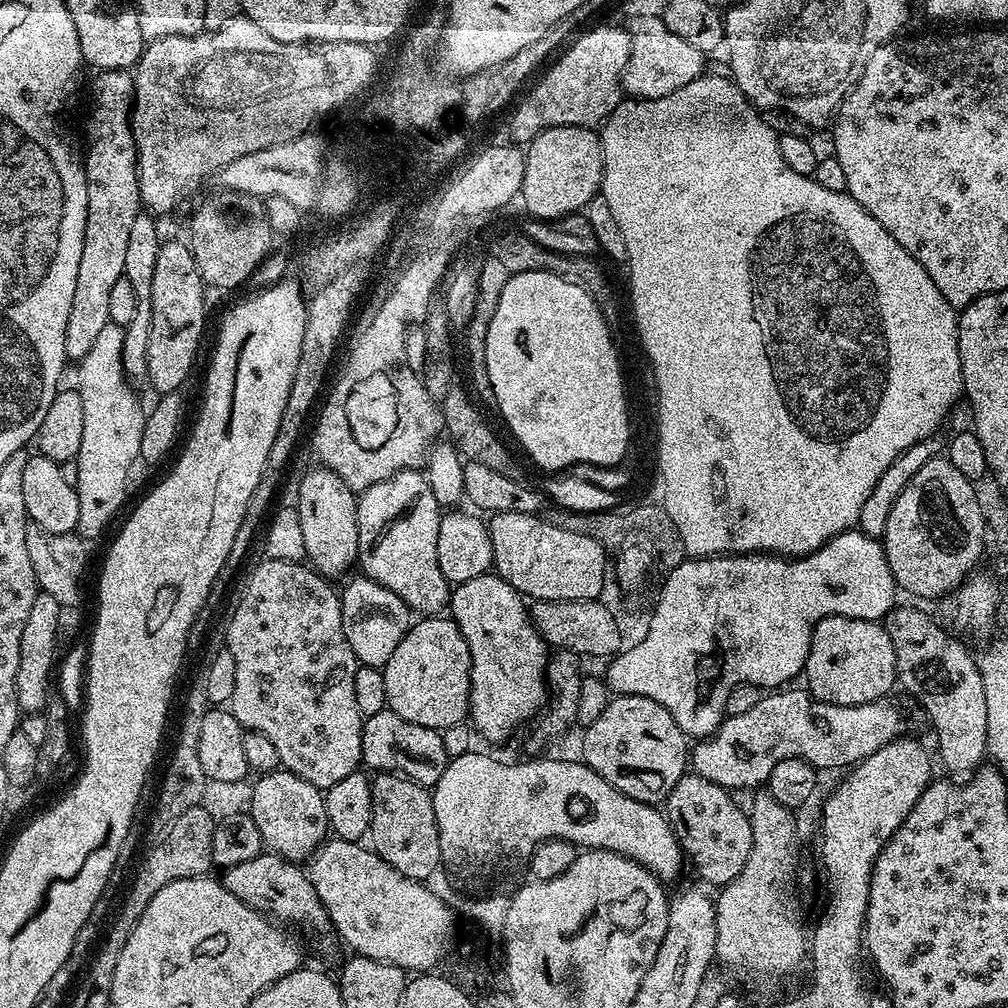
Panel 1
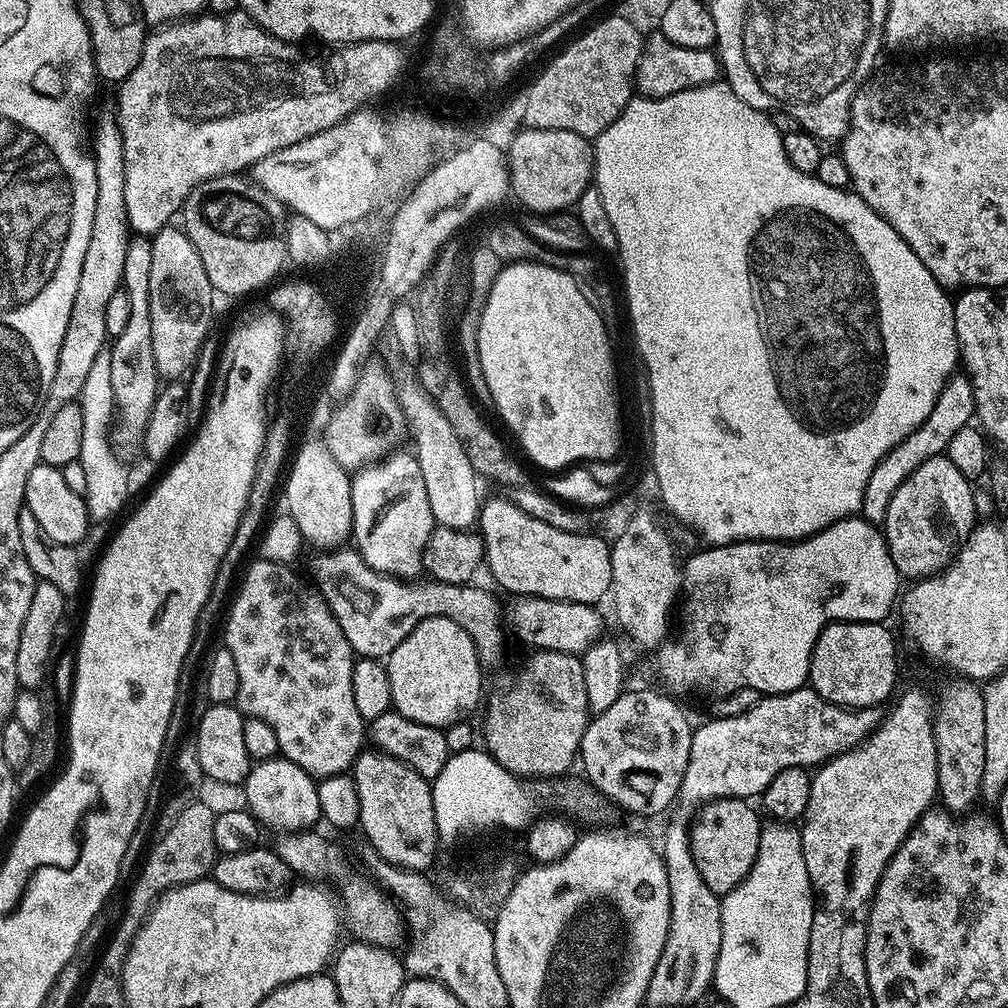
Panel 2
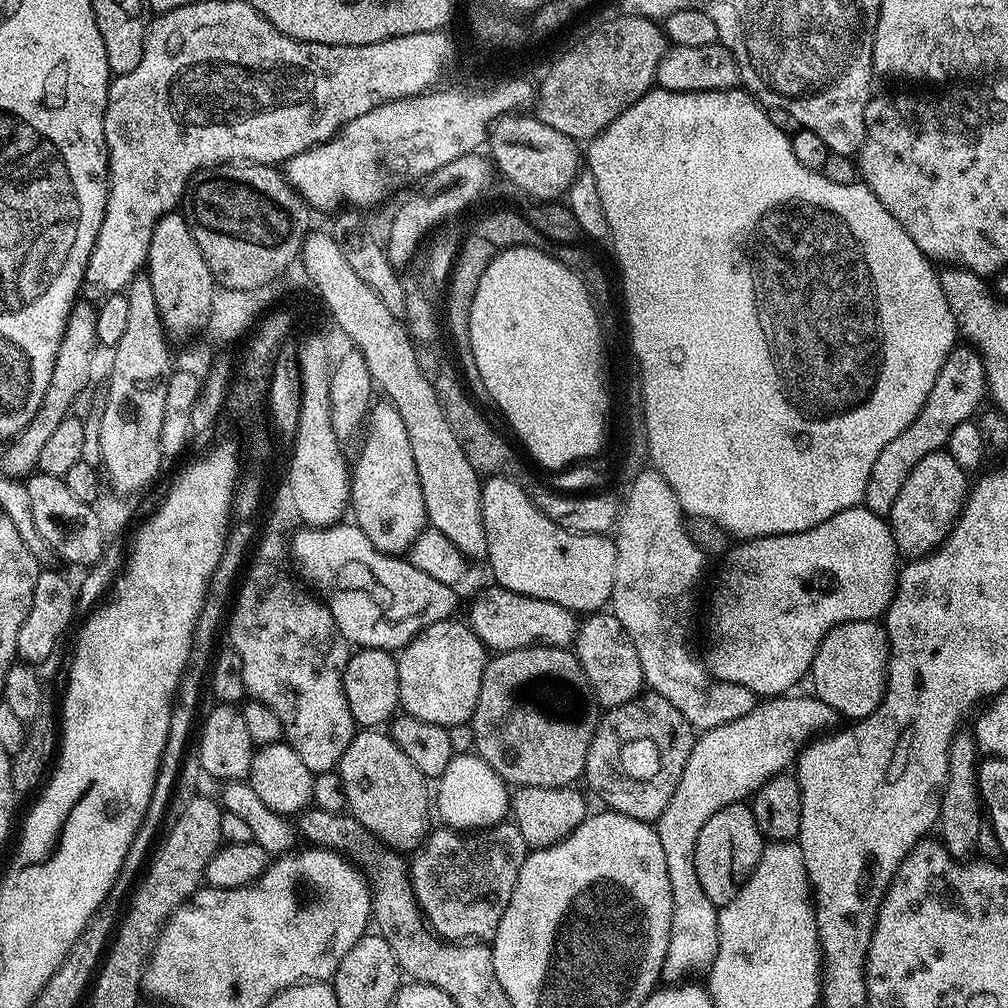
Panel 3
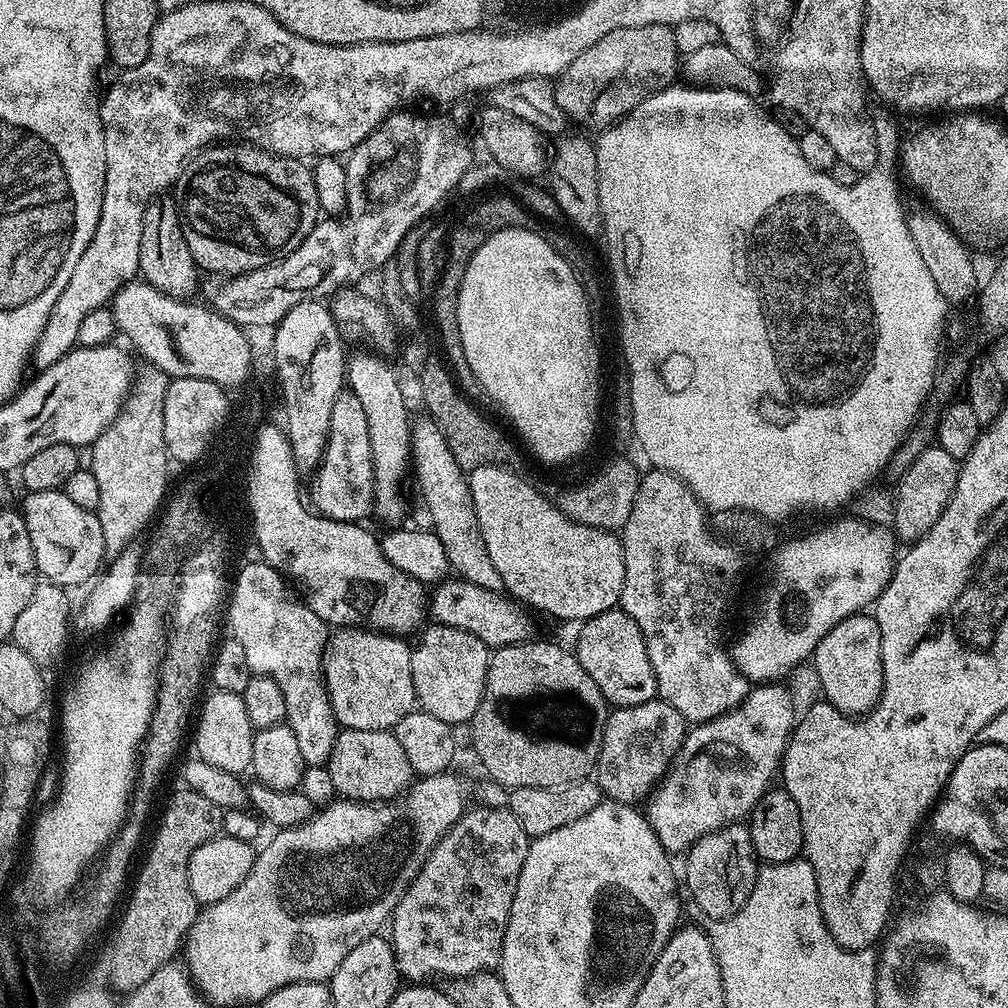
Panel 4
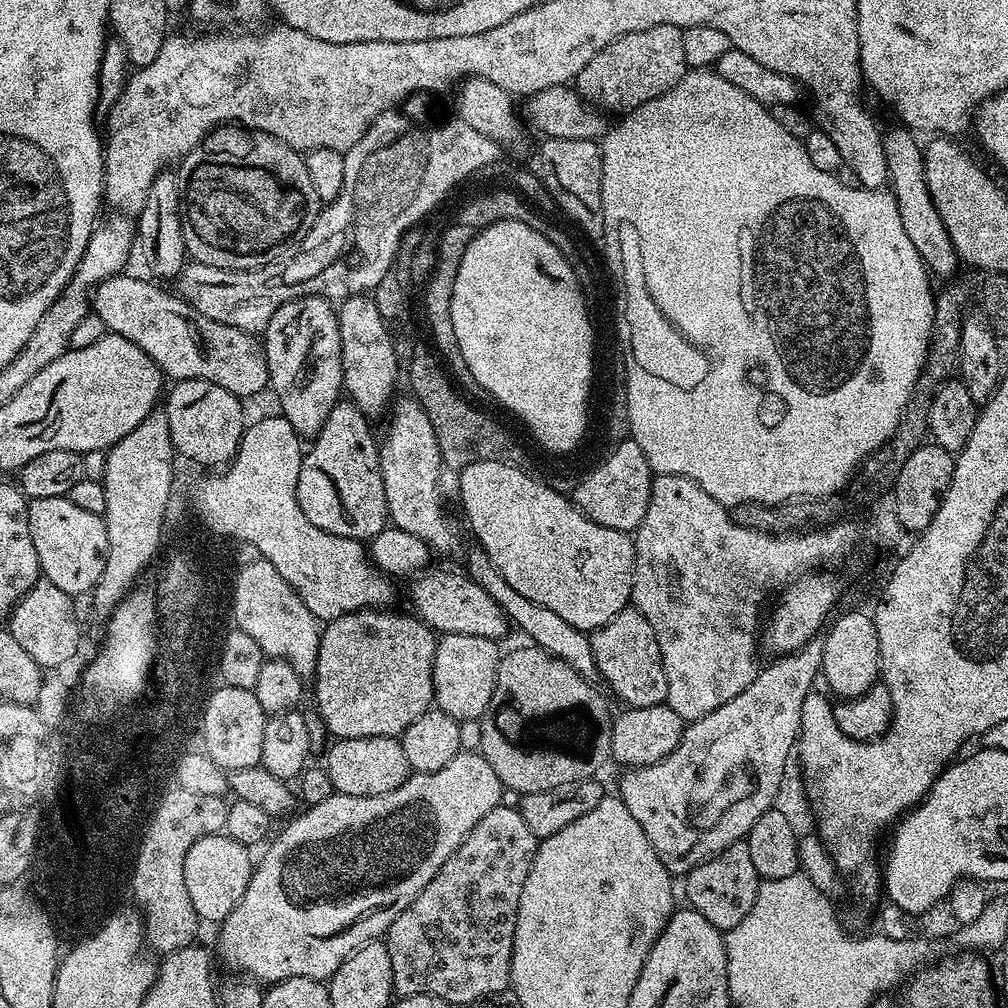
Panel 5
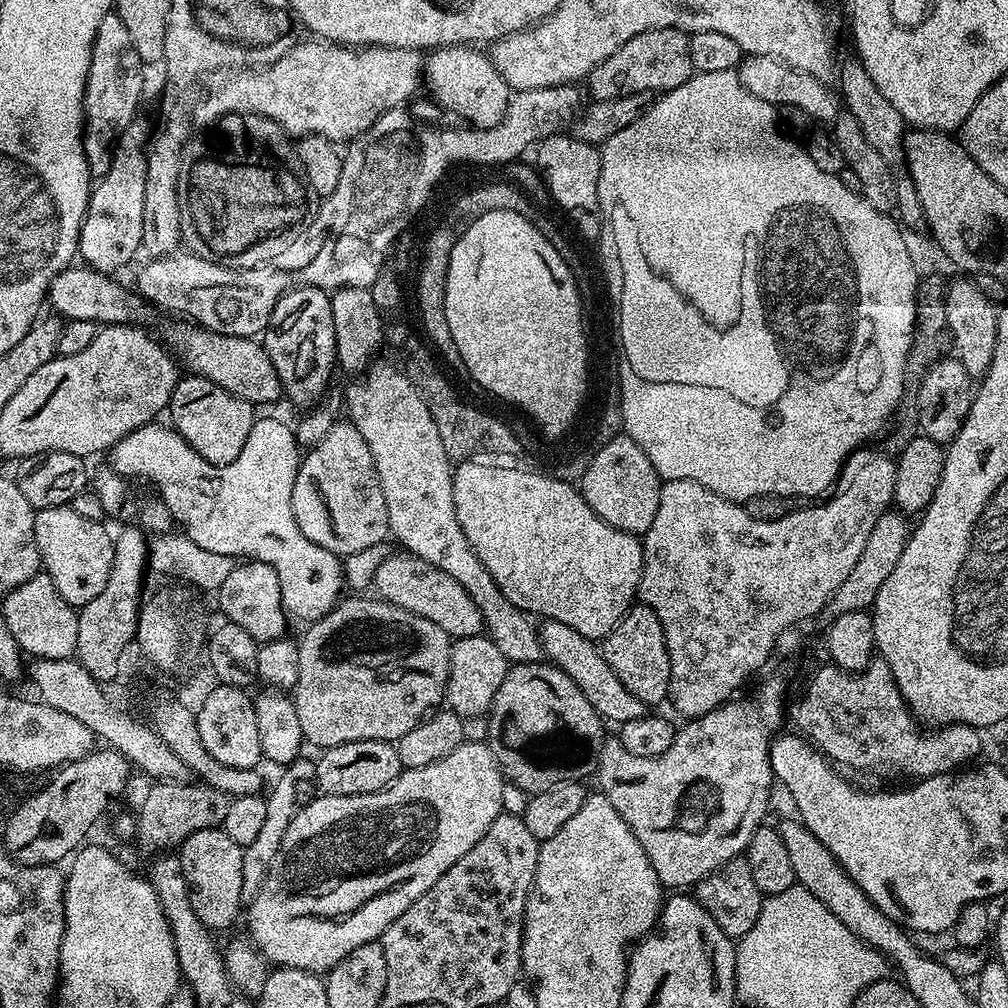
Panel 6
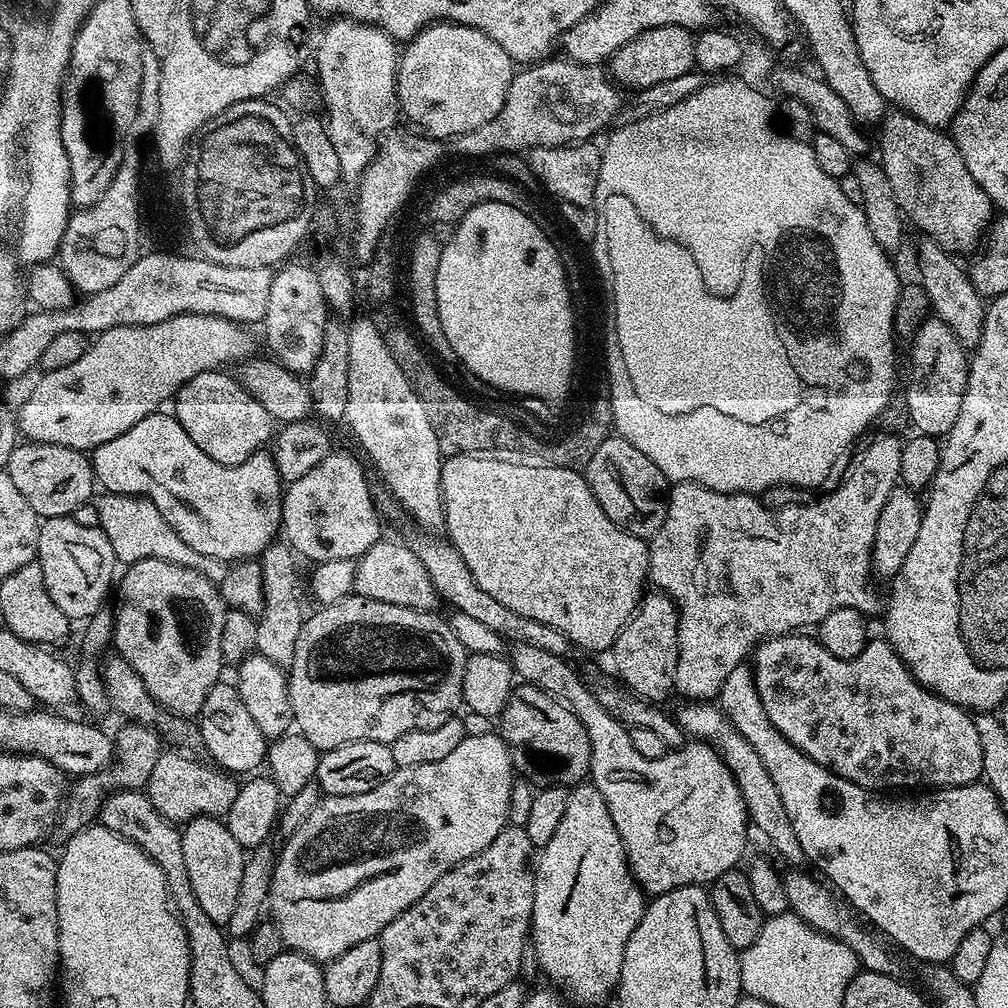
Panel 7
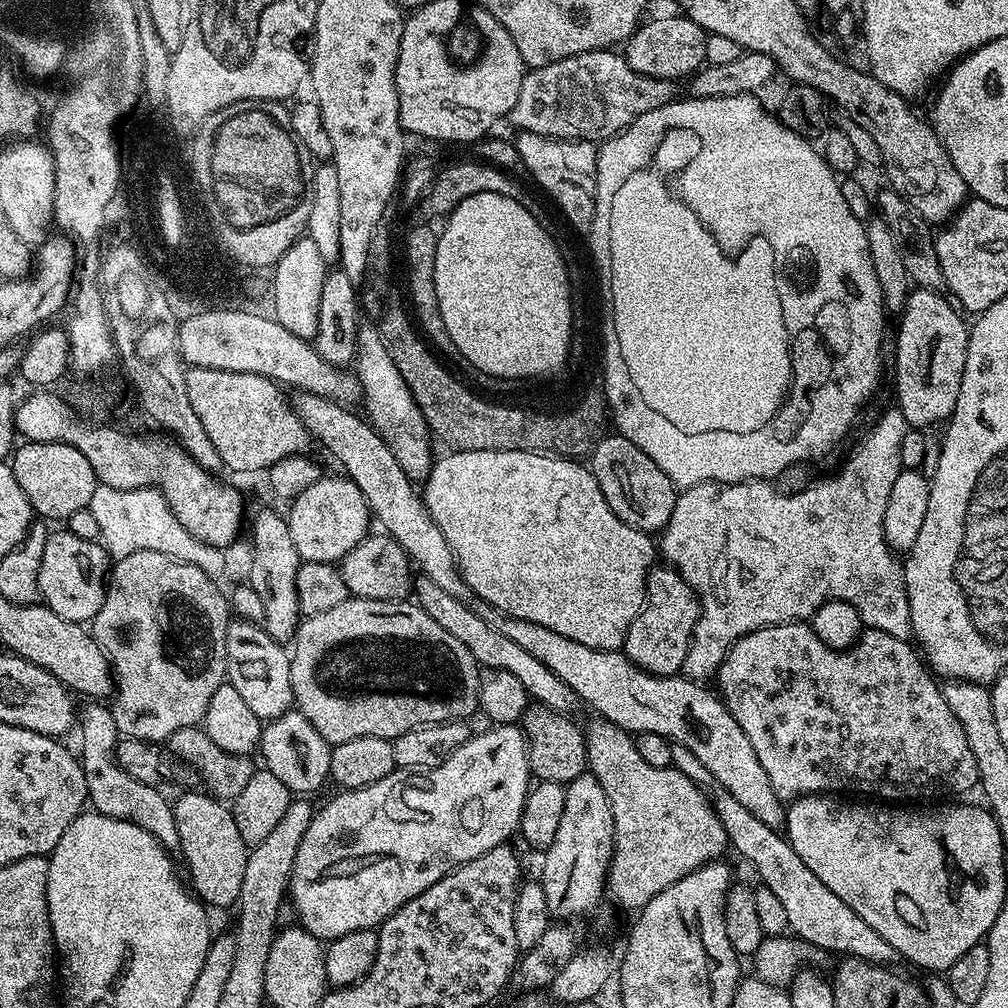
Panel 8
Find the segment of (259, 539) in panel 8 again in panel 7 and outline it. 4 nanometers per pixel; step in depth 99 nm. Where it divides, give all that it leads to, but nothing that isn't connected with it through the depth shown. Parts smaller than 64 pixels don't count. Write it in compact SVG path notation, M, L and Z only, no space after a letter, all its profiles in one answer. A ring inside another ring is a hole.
M273 542L258 560L264 586L264 609L256 621L256 652L285 670L292 667L294 650L298 650L298 634L302 634L306 619L304 604L300 601L300 576L296 573L296 560L297 553L292 551L291 544L287 542Z

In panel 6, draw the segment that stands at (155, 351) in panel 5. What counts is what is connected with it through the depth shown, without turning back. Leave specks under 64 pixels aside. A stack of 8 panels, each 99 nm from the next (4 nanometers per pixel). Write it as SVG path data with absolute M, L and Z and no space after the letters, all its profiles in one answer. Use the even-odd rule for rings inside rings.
M87 266L76 267L63 268L52 280L46 300L49 305L52 303L53 313L59 314L65 321L92 320L98 326L144 322L140 320L147 318L149 305L135 291L127 292L111 275ZM180 322L172 324L165 330L162 340L170 349L173 357L181 365L188 367L187 371L193 376L201 376L218 386L222 390L230 390L247 404L272 404L276 399L281 399L282 389L278 370L274 370L274 362L270 354L266 354L263 343L251 336L231 336L211 332L202 328L195 322Z

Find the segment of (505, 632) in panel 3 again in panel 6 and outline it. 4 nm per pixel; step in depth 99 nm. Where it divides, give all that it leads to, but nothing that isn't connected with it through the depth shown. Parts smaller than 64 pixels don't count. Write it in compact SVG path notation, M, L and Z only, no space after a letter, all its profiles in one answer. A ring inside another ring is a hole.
M390 554L382 566L378 566L371 587L376 588L375 595L379 599L402 610L410 610L426 618L426 622L434 622L434 626L442 626L448 636L458 640L478 636L485 631L484 616L478 606L474 606L474 598L470 598L470 594L466 594L463 586L454 582L446 570L438 570L417 556L403 555Z

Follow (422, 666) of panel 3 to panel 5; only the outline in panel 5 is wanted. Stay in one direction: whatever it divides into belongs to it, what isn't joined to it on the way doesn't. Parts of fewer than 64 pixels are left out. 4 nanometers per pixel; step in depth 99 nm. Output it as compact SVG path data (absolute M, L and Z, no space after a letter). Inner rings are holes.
M444 634L437 639L436 653L432 659L432 695L435 707L441 708L455 720L480 720L488 709L494 694L494 682L498 674L501 653L496 652L497 641L478 638L470 634Z

